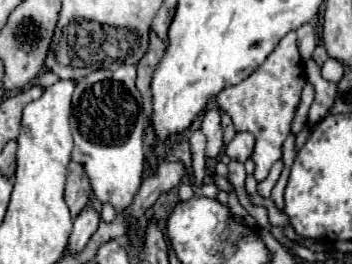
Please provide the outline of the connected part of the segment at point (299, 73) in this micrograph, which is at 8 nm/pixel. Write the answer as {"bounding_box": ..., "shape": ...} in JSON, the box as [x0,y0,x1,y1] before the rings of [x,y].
{"bounding_box":[217,31,307,181],"shape":[[[295,31],[287,33],[273,53],[259,65],[247,79],[237,85],[225,87],[217,97],[217,105],[223,113],[227,113],[237,131],[249,131],[255,137],[255,149],[251,159],[255,161],[255,179],[263,181],[275,161],[281,159],[281,145],[291,133],[291,123],[295,117],[295,109],[299,105],[301,89],[307,83],[305,65],[299,57]]]}

